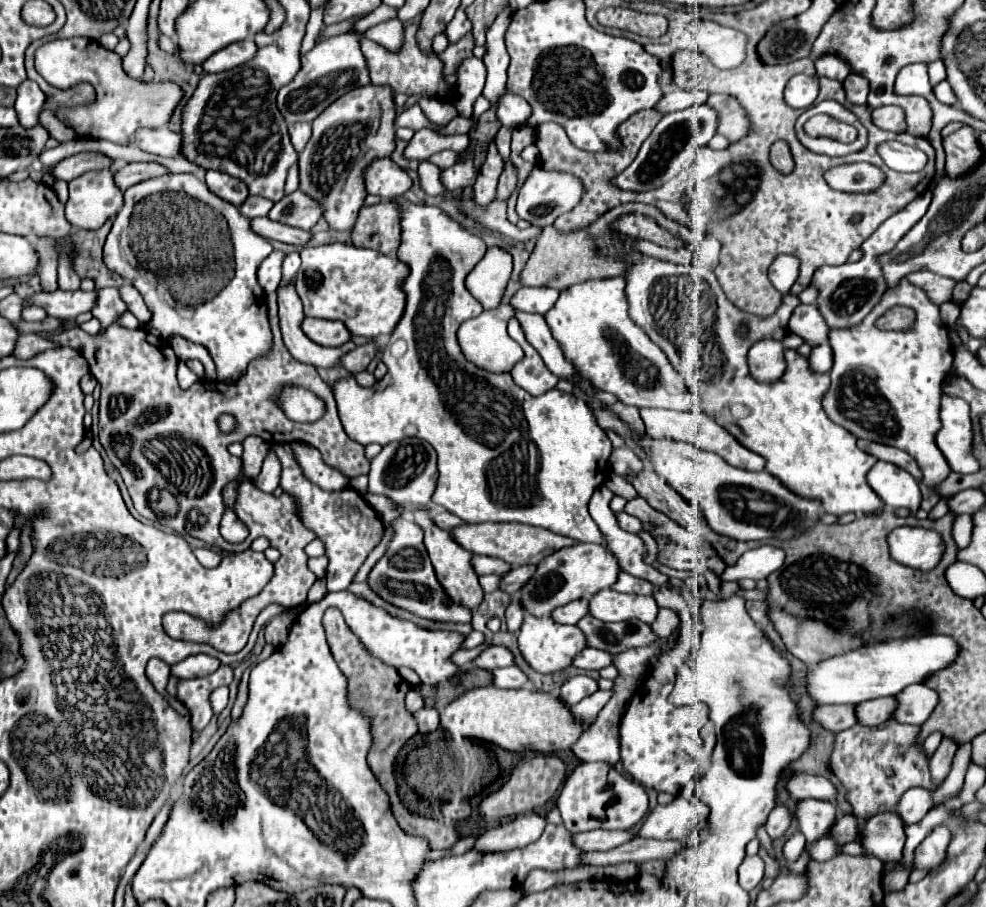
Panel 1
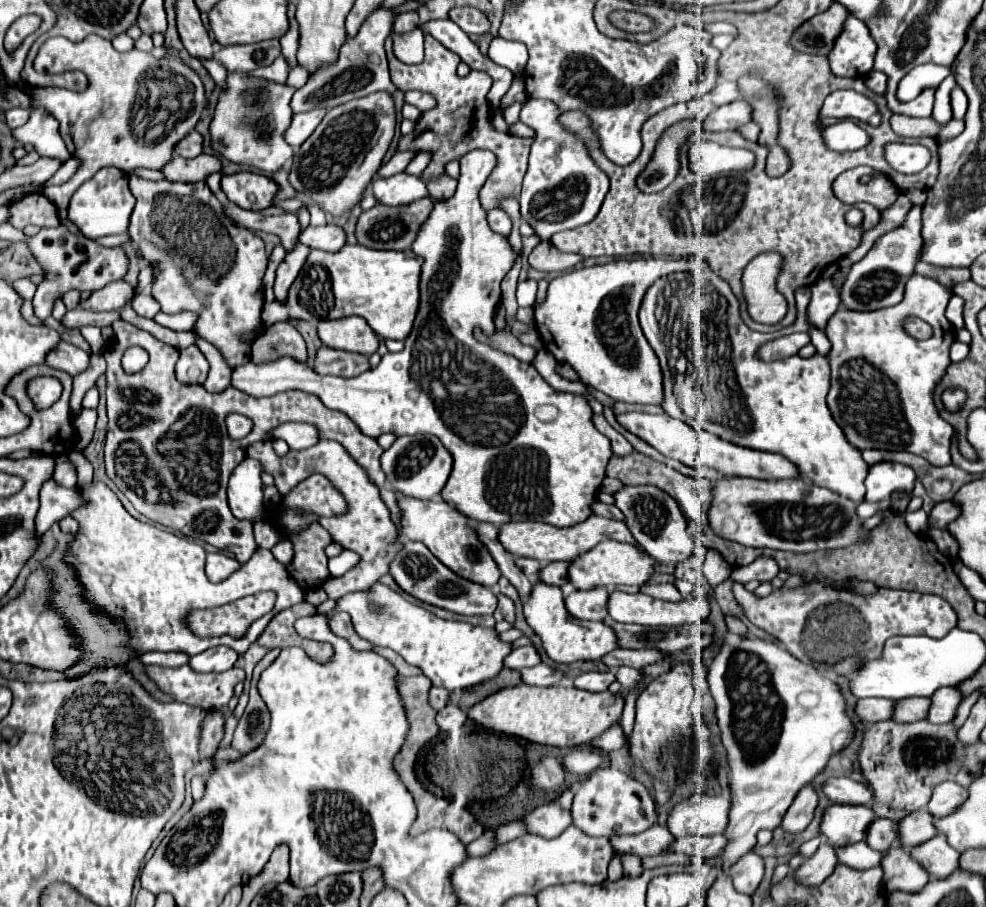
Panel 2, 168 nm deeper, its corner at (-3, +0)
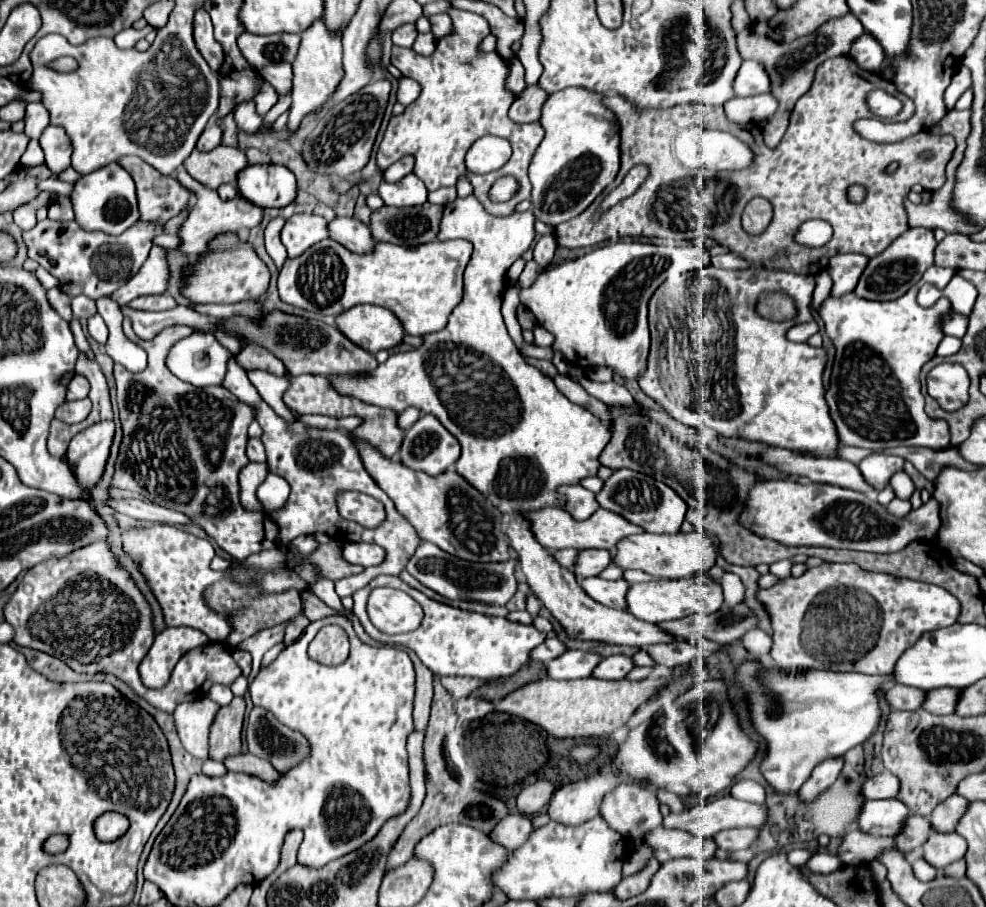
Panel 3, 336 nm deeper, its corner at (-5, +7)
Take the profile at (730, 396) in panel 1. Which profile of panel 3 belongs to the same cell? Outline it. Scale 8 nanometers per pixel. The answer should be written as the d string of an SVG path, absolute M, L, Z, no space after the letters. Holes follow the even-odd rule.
M708 265L708 301L706 301L706 309L708 309L708 311L714 311L714 315L718 315L718 331L722 331L722 335L718 335L718 351L714 351L714 363L702 363L702 367L710 367L710 371L706 371L706 375L694 375L694 377L700 381L700 385L698 385L698 387L700 387L700 389L698 389L698 393L700 393L698 397L700 397L700 399L696 399L696 405L694 405L694 393L696 393L696 387L694 387L694 391L692 391L692 405L676 405L674 395L670 395L670 387L666 387L666 383L662 383L662 379L666 379L666 369L658 369L658 359L662 359L662 327L658 327L658 319L654 319L654 317L650 319L652 347L650 347L650 357L648 357L648 369L646 369L646 373L644 373L644 375L640 377L640 381L638 381L638 383L640 383L640 389L642 389L648 397L652 397L660 407L664 407L674 419L678 419L678 421L684 423L684 425L692 425L692 413L694 413L694 409L696 409L700 421L702 421L706 427L718 431L718 433L724 435L724 437L740 437L740 439L748 439L748 441L762 441L762 443L768 443L768 445L772 445L772 447L788 447L788 449L792 449L792 451L798 451L798 453L804 453L804 455L810 455L810 457L830 457L830 459L838 457L838 447L840 447L838 431L836 431L836 427L834 427L834 421L830 419L828 405L826 405L826 399L824 399L826 389L824 389L824 383L822 383L822 373L824 373L824 367L826 367L826 351L824 351L824 349L810 347L810 345L806 345L806 343L790 343L790 341L786 339L786 331L788 331L792 325L800 323L800 321L802 321L800 317L806 317L806 315L812 317L810 303L812 303L814 285L816 285L816 281L814 281L812 275L796 275L796 273L766 271L766 269L738 269L738 271L726 271L726 269L716 269L716 267ZM768 285L782 285L782 291L784 291L784 293L788 293L790 297L798 297L798 321L794 319L794 321L774 323L774 321L768 321L768 319L762 319L762 317L756 315L754 303L756 303L756 299L758 299L758 293L762 293L764 289L768 289Z

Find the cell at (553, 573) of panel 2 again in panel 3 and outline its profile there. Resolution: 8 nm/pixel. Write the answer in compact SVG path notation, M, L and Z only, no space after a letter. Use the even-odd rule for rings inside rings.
M586 549L580 551L576 557L574 573L580 577L590 577L590 575L600 575L602 569L606 569L612 563L612 557L608 551L602 549Z

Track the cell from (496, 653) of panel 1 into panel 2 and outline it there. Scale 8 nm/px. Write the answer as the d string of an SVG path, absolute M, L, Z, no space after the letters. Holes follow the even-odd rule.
M524 646L524 648L516 648L506 660L504 660L504 666L506 668L512 668L512 670L520 670L520 668L530 668L530 666L536 666L540 664L540 654L536 652L534 646Z

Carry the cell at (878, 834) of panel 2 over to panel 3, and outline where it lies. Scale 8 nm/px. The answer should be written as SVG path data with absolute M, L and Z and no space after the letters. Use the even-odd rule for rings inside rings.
M910 815L902 827L902 831L894 837L894 847L902 853L914 851L916 847L920 847L930 833L930 823L926 817L920 815Z

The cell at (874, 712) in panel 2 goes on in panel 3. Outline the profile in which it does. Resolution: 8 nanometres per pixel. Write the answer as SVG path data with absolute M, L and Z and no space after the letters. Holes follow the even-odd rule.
M894 685L886 693L886 701L888 701L890 709L914 711L914 709L918 709L922 705L924 691L922 689L914 689L914 687L906 687L906 685Z

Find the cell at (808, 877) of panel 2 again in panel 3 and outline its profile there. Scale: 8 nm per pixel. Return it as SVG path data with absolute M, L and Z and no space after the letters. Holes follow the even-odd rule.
M852 829L838 845L838 859L844 865L866 865L886 847L892 847L892 837L872 837L860 829Z

